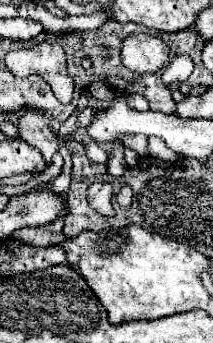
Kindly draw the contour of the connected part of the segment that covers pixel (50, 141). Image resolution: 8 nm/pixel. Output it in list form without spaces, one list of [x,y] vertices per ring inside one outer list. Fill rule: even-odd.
[[[24,110],[22,118],[18,120],[18,128],[22,140],[38,148],[46,160],[46,166],[50,166],[52,156],[58,152],[58,140],[56,140],[56,132],[48,126],[44,116],[38,110]]]

